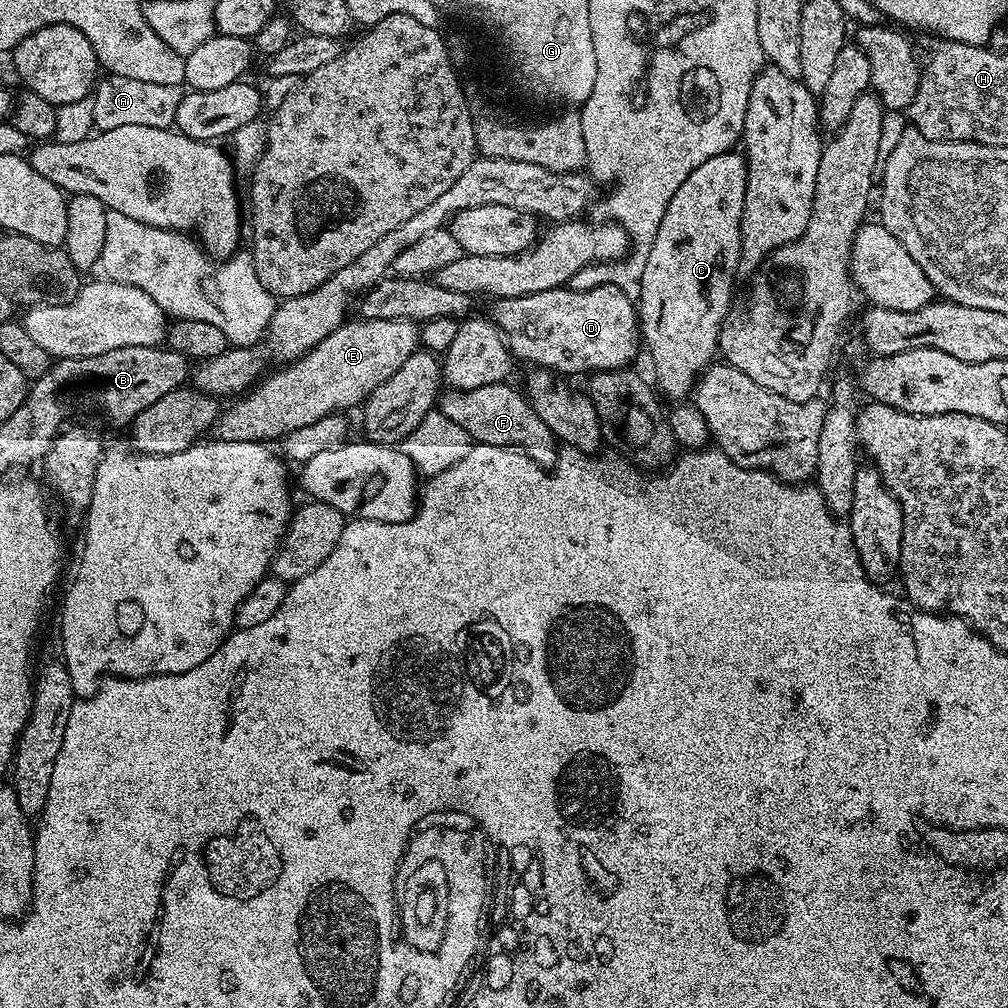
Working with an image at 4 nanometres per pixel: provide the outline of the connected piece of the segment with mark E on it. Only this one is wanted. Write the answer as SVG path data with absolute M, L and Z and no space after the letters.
M349 319L305 356L281 367L284 369L274 376L266 376L243 398L229 403L232 405L221 411L215 435L230 443L279 441L324 416L343 413L343 408L355 404L363 405L371 392L386 382L420 343L421 329L411 320Z

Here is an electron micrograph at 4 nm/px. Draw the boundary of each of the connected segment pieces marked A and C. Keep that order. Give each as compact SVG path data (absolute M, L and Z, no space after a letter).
M109 73L97 83L93 91L95 120L93 127L99 131L130 125L154 126L156 129L169 128L176 121L178 105L185 91L181 84L163 86Z
M739 151L706 158L706 162L674 190L674 198L670 198L670 206L666 206L666 214L662 214L662 222L658 222L650 258L646 258L646 267L642 269L638 315L642 344L652 355L652 368L656 371L655 387L672 402L691 397L700 375L717 359L720 331L733 307L732 287L738 281L740 223L747 185L748 162Z

